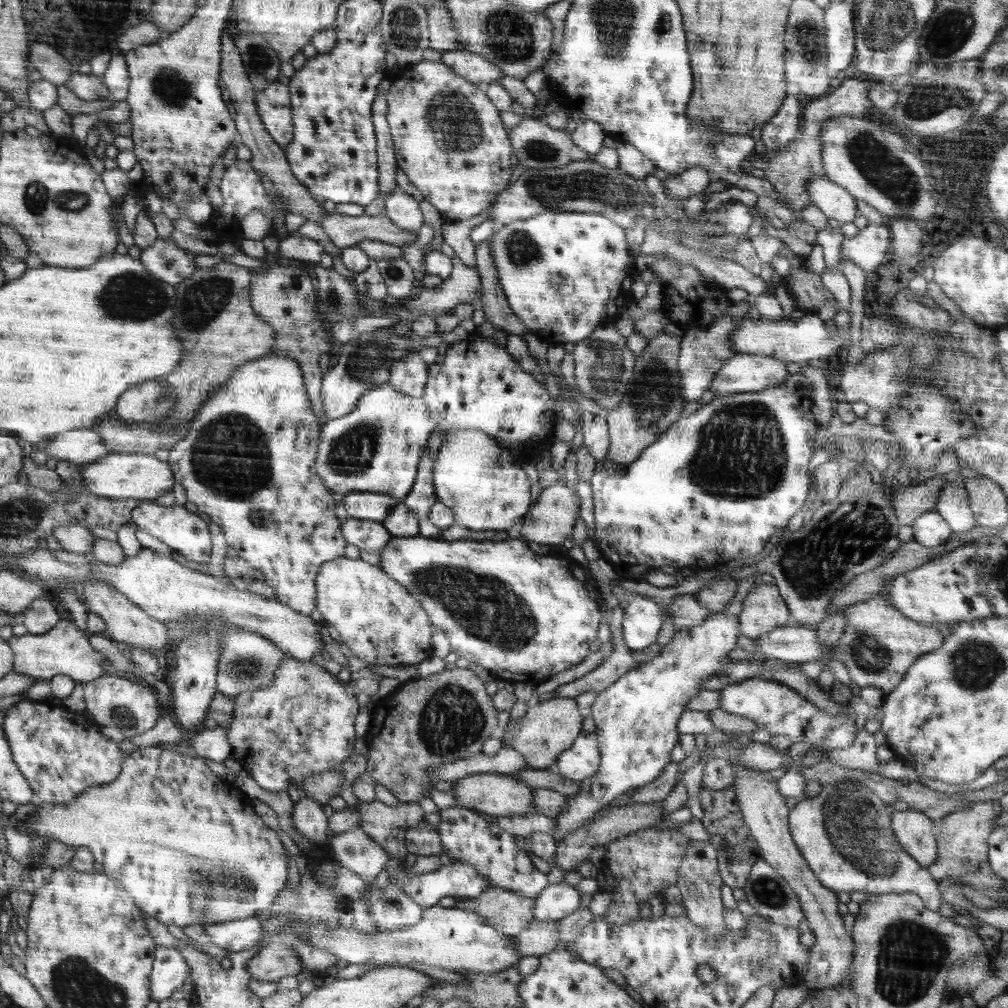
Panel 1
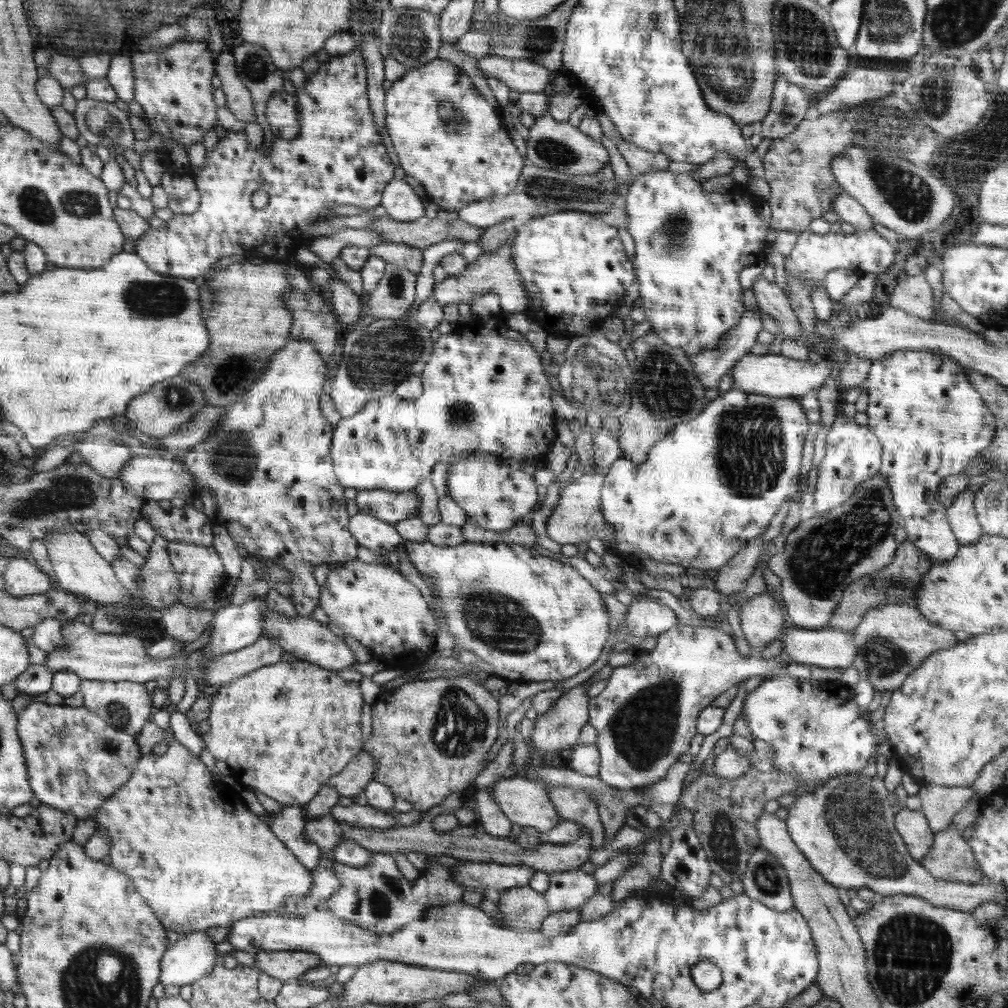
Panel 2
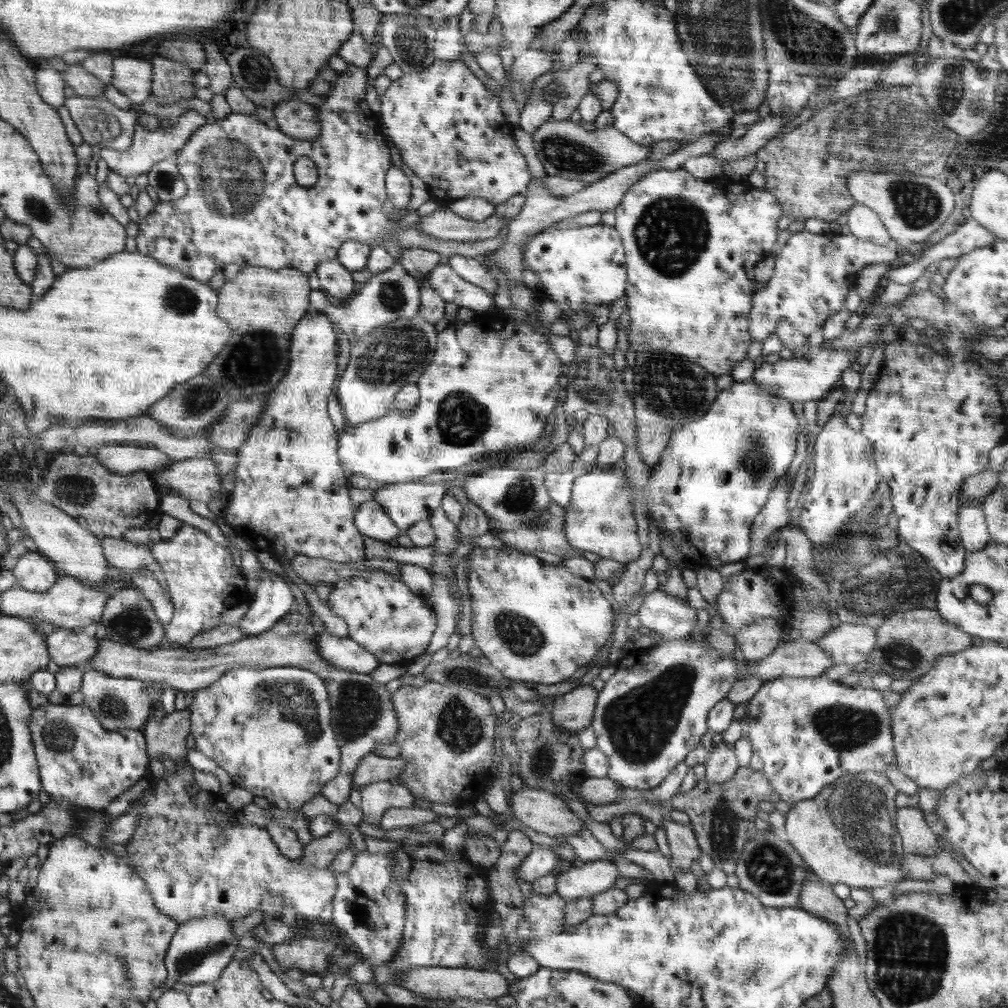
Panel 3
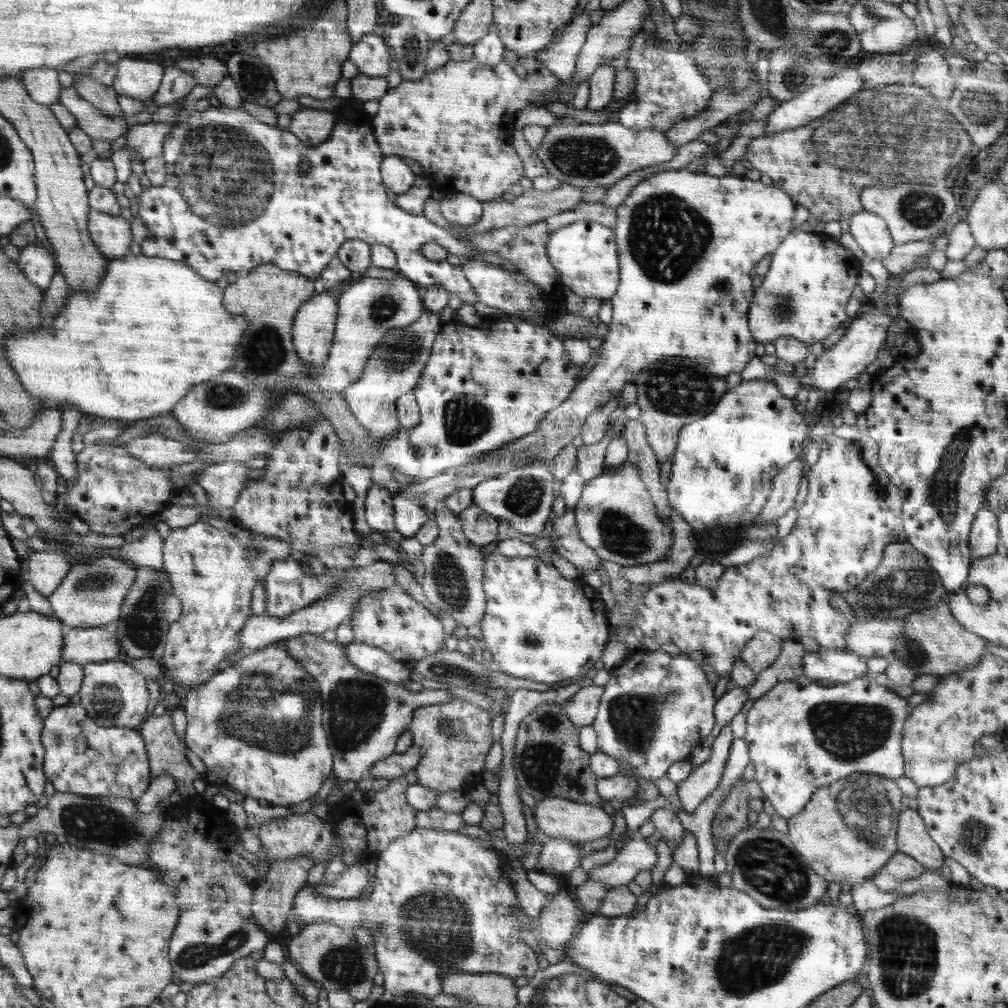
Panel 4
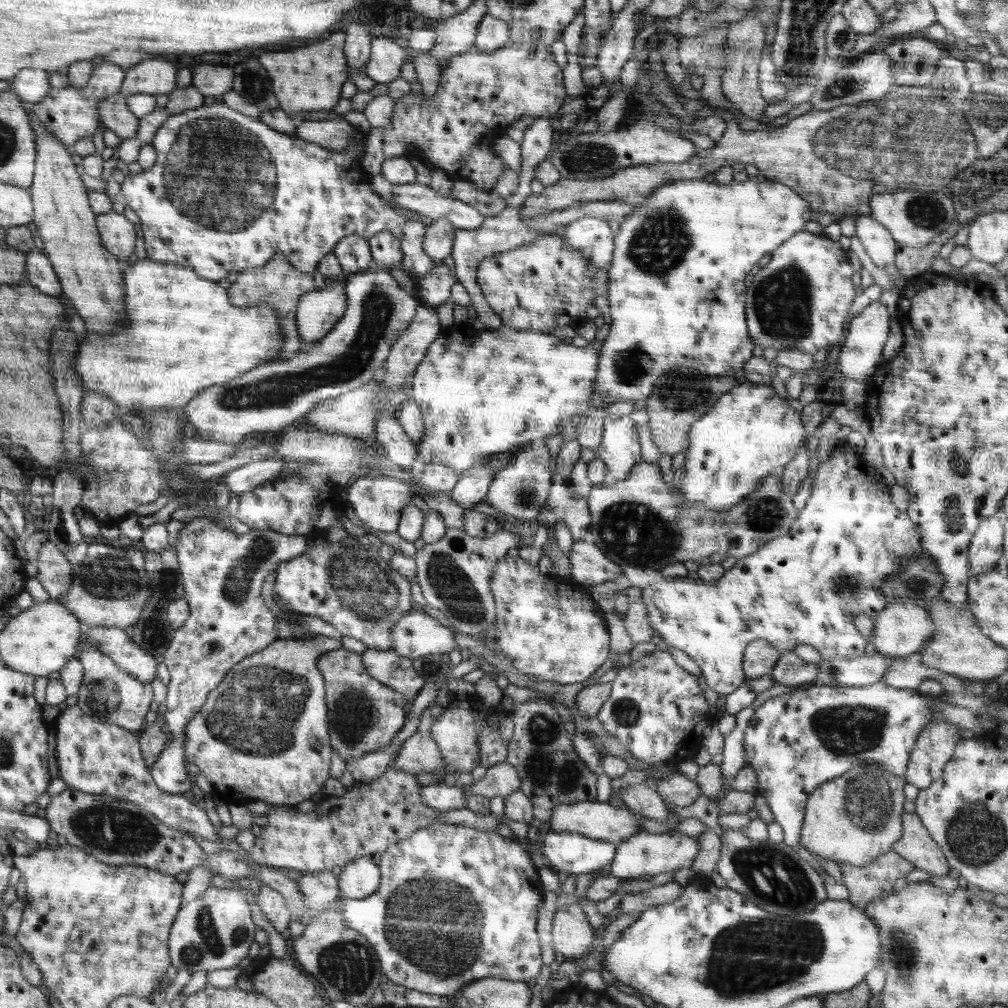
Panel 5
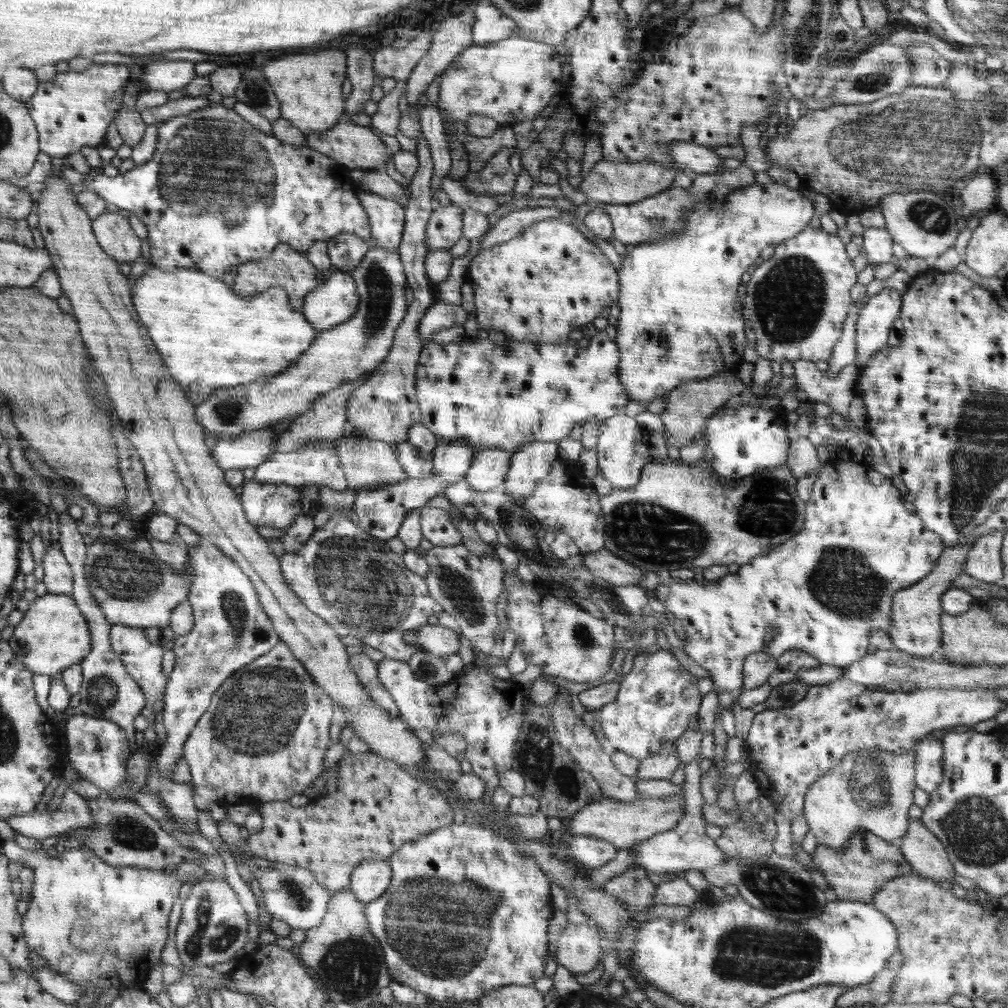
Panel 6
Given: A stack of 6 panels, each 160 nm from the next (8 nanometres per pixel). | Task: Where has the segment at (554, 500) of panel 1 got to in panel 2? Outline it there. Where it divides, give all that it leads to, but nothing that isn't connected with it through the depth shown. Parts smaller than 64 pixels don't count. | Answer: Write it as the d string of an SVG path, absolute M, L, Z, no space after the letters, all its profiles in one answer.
M594 472L584 474L580 478L570 482L558 500L558 506L546 520L546 534L548 538L558 544L588 543L593 536L598 536L604 542L608 554L617 555L617 540L614 538L614 529L605 521L601 513L601 488L605 475Z

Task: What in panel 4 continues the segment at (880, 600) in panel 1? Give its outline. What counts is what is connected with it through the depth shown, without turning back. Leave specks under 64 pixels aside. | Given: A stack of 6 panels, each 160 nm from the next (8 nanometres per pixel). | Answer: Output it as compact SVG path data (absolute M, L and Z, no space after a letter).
M947 597L932 608L909 614L904 618L905 629L903 639L893 648L890 659L902 660L908 666L918 671L918 674L926 674L930 678L947 675L954 671L973 669L986 653L986 642L977 634L966 630L951 613Z

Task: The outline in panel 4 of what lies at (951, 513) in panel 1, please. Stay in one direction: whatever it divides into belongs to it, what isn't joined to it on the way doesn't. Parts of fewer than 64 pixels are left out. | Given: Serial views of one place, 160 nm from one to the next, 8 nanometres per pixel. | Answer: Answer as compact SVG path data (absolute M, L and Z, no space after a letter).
M984 506L976 513L969 532L969 551L973 559L986 558L1000 549L997 514Z

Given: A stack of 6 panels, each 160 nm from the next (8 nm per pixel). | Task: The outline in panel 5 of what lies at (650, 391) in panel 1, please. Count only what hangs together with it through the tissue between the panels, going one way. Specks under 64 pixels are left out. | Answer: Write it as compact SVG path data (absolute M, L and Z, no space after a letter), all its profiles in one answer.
M680 366L674 370L670 368L662 374L653 386L652 394L646 399L645 409L652 441L660 449L660 453L673 456L685 452L689 444L690 428L694 422L706 414L723 394L738 384L739 381L734 376L710 377L686 366Z

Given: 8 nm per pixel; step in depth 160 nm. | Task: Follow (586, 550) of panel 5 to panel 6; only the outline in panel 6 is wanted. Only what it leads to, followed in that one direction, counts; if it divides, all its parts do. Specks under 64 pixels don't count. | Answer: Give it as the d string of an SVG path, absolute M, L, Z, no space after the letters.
M605 548L598 552L583 554L586 567L594 577L602 577L615 586L636 585L644 577L640 569L632 564L617 558Z

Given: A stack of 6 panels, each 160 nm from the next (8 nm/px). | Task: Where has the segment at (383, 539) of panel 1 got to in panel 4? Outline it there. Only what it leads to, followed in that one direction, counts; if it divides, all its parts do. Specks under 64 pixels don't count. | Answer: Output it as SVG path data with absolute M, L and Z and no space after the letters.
M371 482L364 503L366 524L374 531L394 530L395 496L380 484Z

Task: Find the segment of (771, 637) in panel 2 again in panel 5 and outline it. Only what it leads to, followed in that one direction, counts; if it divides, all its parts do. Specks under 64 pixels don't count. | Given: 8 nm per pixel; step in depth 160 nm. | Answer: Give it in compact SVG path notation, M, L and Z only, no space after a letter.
M766 639L749 642L743 654L743 671L745 678L758 678L770 674L781 657Z

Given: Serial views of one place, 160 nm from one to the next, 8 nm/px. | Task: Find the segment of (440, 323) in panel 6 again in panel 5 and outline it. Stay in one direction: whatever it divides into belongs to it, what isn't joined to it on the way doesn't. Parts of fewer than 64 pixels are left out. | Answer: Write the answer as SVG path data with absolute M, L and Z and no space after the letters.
M421 304L412 324L392 346L381 369L381 384L385 388L397 390L411 382L411 378L417 372L417 366L424 360L429 346L437 340L441 330L434 307Z

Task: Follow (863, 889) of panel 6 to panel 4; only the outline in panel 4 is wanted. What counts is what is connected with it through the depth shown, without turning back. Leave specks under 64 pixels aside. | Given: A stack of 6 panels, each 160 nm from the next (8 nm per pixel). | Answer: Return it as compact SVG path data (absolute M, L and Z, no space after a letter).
M897 851L890 860L873 876L869 878L880 890L894 891L905 880L922 877L925 867L911 856Z

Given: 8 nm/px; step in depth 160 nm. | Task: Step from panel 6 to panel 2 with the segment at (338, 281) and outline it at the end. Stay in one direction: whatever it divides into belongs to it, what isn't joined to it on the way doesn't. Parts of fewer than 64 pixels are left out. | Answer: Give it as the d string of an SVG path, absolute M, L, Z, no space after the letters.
M290 337L288 344L270 360L270 366L265 370L264 376L238 402L225 408L222 420L218 422L220 426L216 426L212 430L212 434L206 438L206 442L192 446L192 449L185 453L182 458L175 459L180 461L180 463L186 464L186 467L190 468L190 472L193 472L193 478L197 480L198 489L193 498L199 498L199 490L202 487L210 489L210 494L218 505L214 523L223 526L229 532L235 544L242 544L248 555L256 557L264 564L269 562L270 565L286 570L292 575L289 582L290 590L292 590L289 599L293 602L295 611L299 616L309 617L314 612L314 609L320 605L320 590L316 579L314 579L316 567L322 564L340 564L346 561L354 561L356 559L356 548L358 548L357 539L353 537L350 530L346 530L346 526L349 526L349 524L348 514L346 514L344 487L341 486L333 466L332 446L335 429L329 423L329 420L325 418L320 405L321 394L324 393L322 384L324 384L326 370L328 368L322 362L322 354L320 350L316 349L313 342L308 342L304 338Z

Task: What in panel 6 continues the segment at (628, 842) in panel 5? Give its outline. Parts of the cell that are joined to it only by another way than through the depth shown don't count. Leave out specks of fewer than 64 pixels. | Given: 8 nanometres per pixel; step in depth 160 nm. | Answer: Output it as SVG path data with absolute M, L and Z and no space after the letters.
M699 753L690 763L683 767L685 780L681 787L685 792L684 816L672 830L654 835L645 841L634 844L630 848L633 849L635 864L637 864L634 868L644 869L647 873L654 872L654 874L659 875L687 870L704 871L707 868L718 866L726 858L726 854L716 846L715 840L710 839L705 833L705 822L702 818L702 805L705 802L700 794L700 779L703 774L700 767L698 767L702 758L704 756Z

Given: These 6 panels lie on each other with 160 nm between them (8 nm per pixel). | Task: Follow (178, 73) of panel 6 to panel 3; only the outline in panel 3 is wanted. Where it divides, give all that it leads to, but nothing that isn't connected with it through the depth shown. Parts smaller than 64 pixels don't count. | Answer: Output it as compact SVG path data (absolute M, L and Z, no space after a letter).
M123 56L113 59L113 80L109 83L133 103L140 104L152 93L151 61Z

